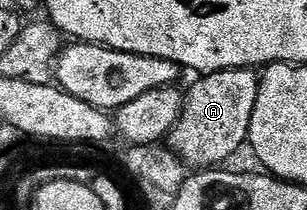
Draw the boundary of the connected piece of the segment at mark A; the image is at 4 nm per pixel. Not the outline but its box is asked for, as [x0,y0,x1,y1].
[165,68,260,171]

